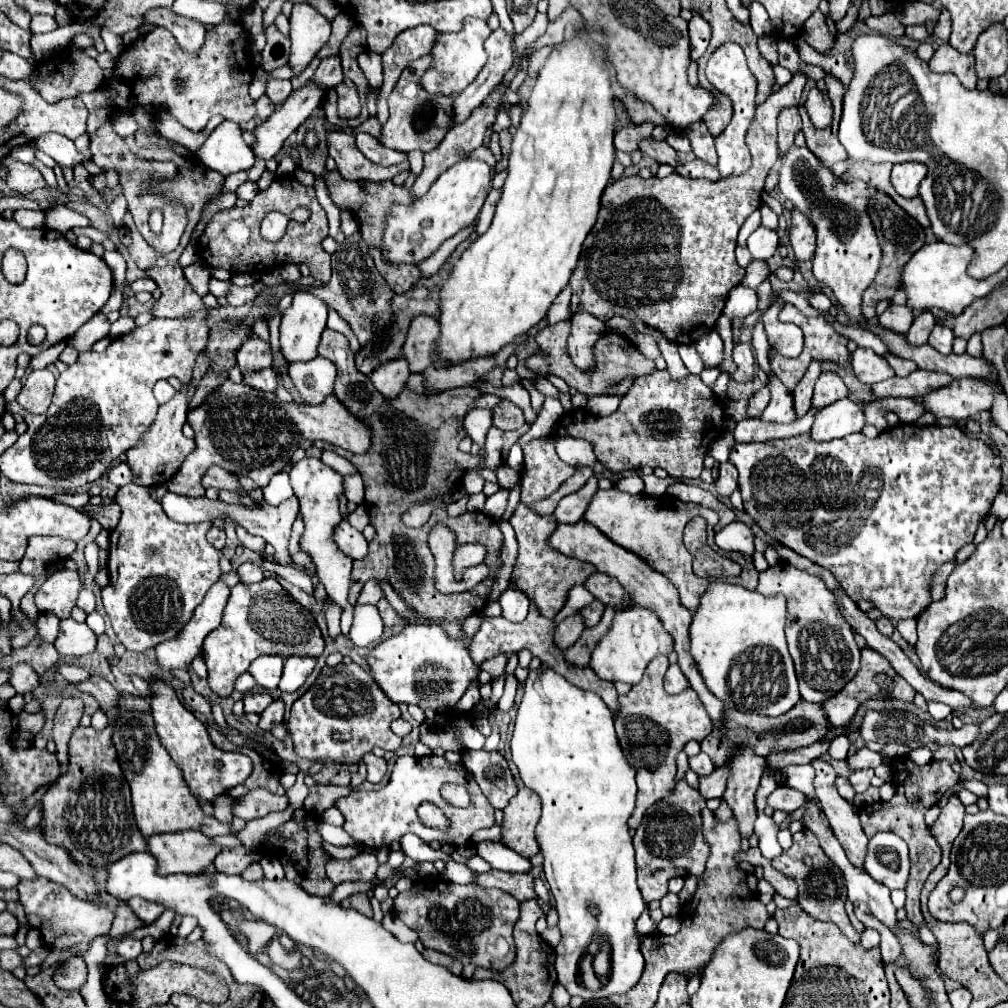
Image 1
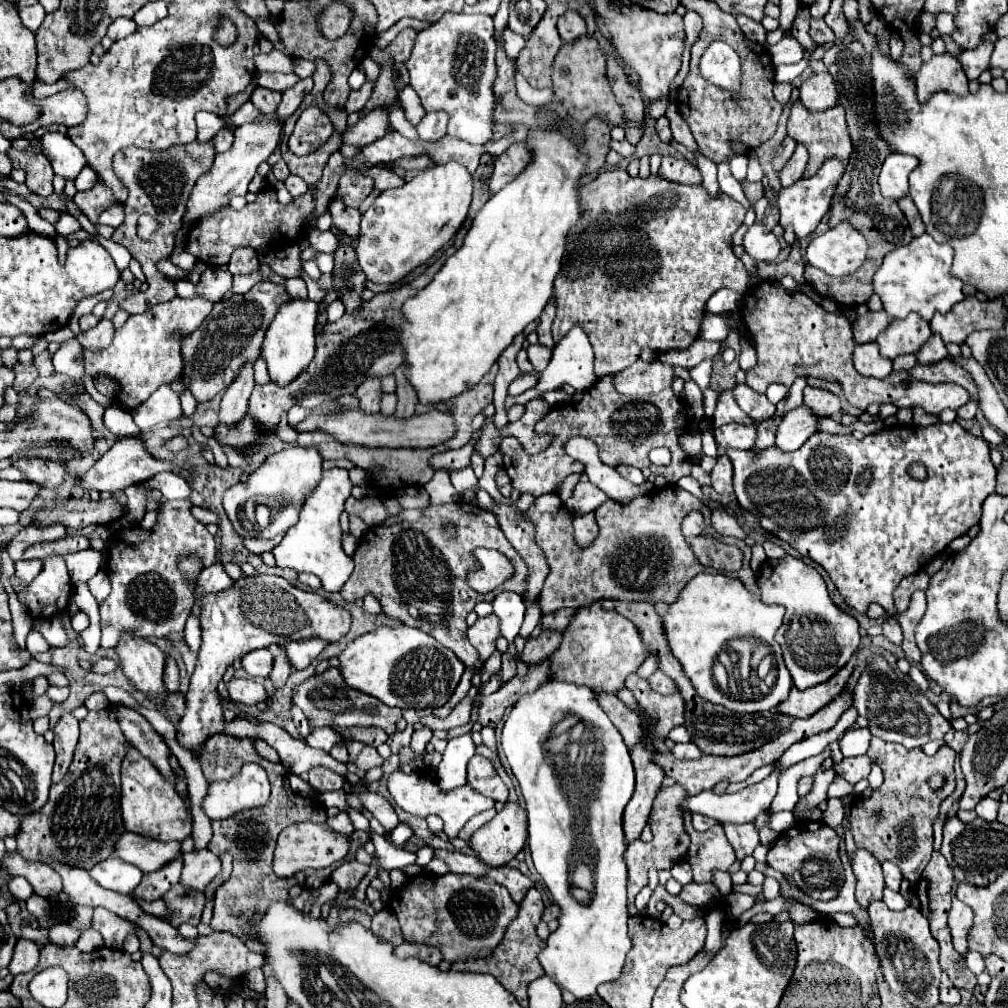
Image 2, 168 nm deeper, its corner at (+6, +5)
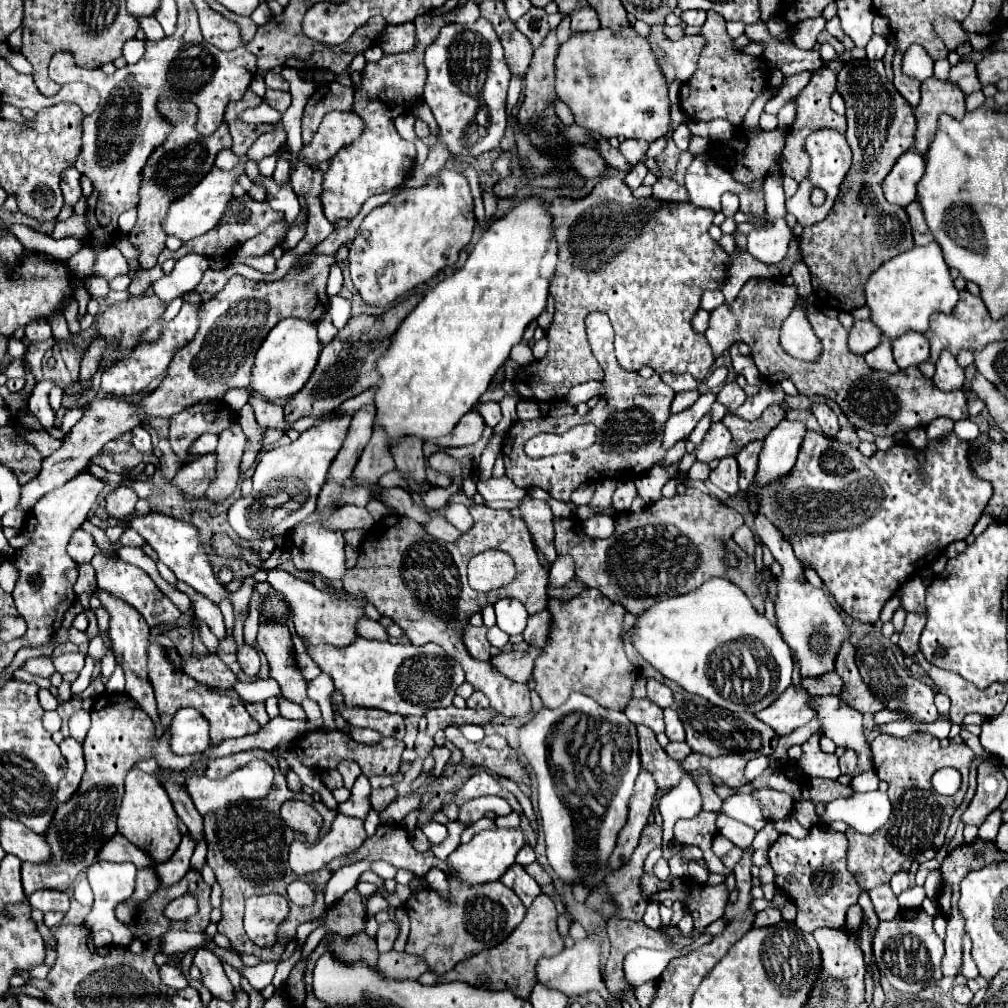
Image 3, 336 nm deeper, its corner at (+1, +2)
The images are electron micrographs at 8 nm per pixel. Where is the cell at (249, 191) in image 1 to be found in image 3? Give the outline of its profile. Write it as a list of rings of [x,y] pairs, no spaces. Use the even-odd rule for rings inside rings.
[[[240,156],[240,164],[236,168],[232,168],[232,170],[228,170],[228,172],[214,166],[202,178],[202,182],[198,186],[194,186],[188,194],[176,198],[176,202],[172,202],[172,206],[168,208],[168,214],[164,216],[164,222],[162,222],[164,232],[168,236],[180,238],[182,242],[188,242],[188,240],[192,240],[196,236],[202,236],[204,232],[212,230],[220,222],[220,218],[222,218],[228,202],[232,200],[232,186],[236,184],[236,176],[244,174],[244,164],[246,162],[248,162],[248,158]]]

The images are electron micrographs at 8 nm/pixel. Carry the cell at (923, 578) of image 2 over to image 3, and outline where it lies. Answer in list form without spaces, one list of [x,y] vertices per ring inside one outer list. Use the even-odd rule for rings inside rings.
[[[908,612],[906,616],[906,624],[904,624],[904,630],[900,632],[900,650],[908,656],[914,656],[918,652],[918,638],[920,638],[920,632],[926,624],[926,618],[922,614],[914,614],[914,612]]]

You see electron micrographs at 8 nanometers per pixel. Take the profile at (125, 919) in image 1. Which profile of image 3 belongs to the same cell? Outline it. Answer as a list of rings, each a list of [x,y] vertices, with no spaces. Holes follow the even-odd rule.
[[[198,950],[196,956],[194,956],[194,964],[198,966],[200,970],[200,980],[206,988],[210,988],[210,992],[216,996],[216,998],[222,998],[226,1002],[234,1002],[234,994],[232,994],[232,984],[228,980],[228,976],[224,974],[224,968],[222,968],[222,962],[220,958],[210,952],[210,950]]]

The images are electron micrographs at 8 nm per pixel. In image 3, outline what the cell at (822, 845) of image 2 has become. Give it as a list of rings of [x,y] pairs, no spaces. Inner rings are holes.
[[[814,824],[810,834],[804,840],[796,840],[788,834],[782,834],[768,850],[768,860],[770,866],[774,870],[774,882],[776,888],[796,906],[798,914],[794,924],[804,930],[804,932],[814,932],[816,928],[844,928],[844,920],[846,920],[846,910],[848,906],[858,902],[858,896],[862,894],[862,888],[856,884],[854,876],[848,872],[846,868],[846,834],[832,830],[826,824]]]

